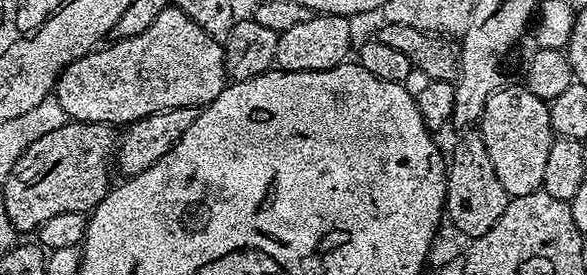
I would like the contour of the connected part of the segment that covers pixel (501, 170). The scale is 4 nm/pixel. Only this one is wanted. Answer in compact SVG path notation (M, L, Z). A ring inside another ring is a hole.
M517 84L510 88L502 86L495 94L491 94L479 121L479 131L483 142L487 142L487 154L491 154L495 174L511 198L542 191L547 150L551 150L555 135L549 117L549 104L531 94L529 88Z

